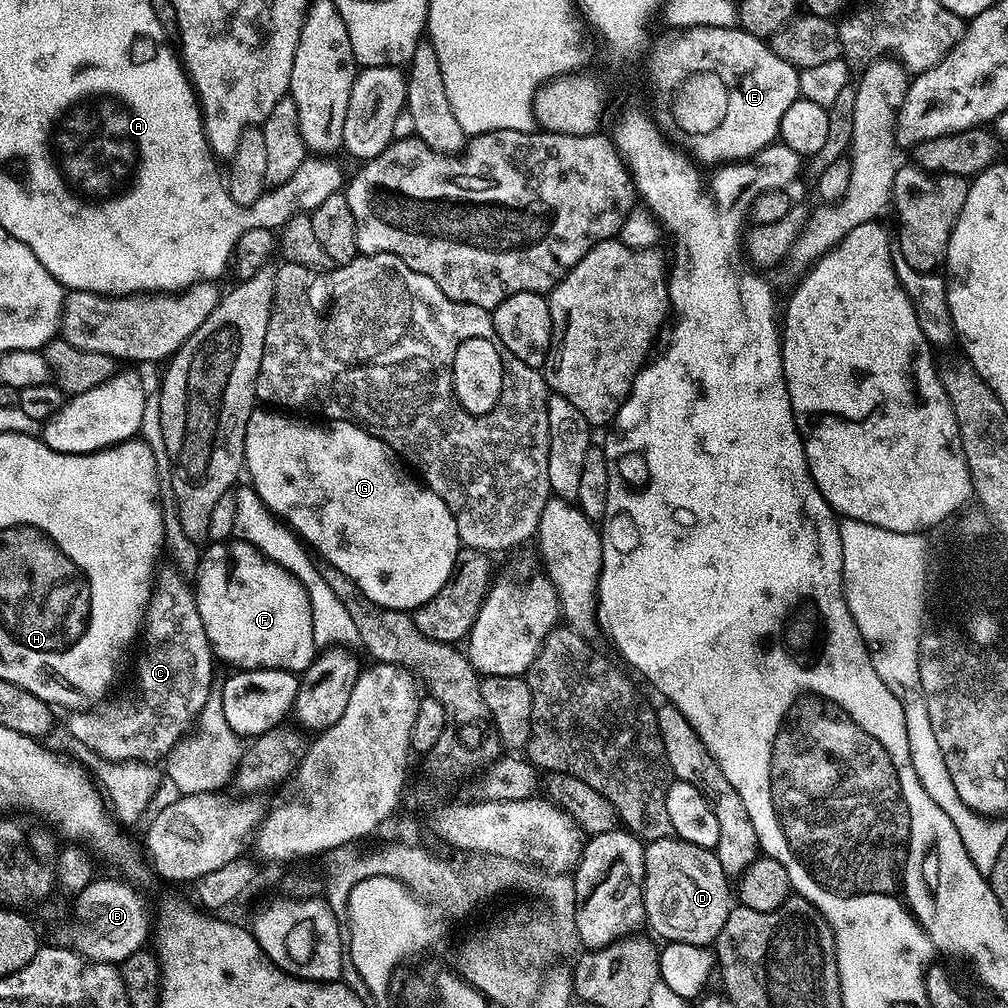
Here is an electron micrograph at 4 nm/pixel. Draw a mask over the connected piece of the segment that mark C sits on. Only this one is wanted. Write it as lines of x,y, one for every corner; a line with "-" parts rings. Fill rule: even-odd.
161,567
154,576
152,596
143,612
142,627
138,632
140,653
136,656
136,685
129,692
113,700
101,699
91,708
85,706
67,713
68,732
84,748
89,748
105,762
125,764
128,761
163,761
193,731
194,725
214,692
212,686
212,647
206,638
202,618
196,609
196,593
193,585
183,580
175,567

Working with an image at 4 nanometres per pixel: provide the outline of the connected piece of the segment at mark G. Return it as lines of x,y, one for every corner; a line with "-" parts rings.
264,406
257,407
250,414
250,422
246,422
244,439
244,466
246,476
252,479
249,480
250,487
260,495
265,506
275,516
280,517
321,561
342,570
342,574
346,574
346,578
353,580
358,590
362,590
362,594
370,598
370,602
383,608
397,608
400,612
415,610
426,602
430,602
430,598
434,598
434,594
438,594
438,590
442,590
442,586
451,580
456,566
456,556
462,547
458,538
458,526
454,522
454,514
450,514
450,506
446,506
446,502
442,502
442,498
438,498
434,490
430,490
428,485
417,479
403,463
398,462
389,448
374,434
370,434
367,428
352,424
349,420
328,420
320,422
324,424
311,424
310,421
299,420
296,416
299,415
289,414
284,410
269,410

